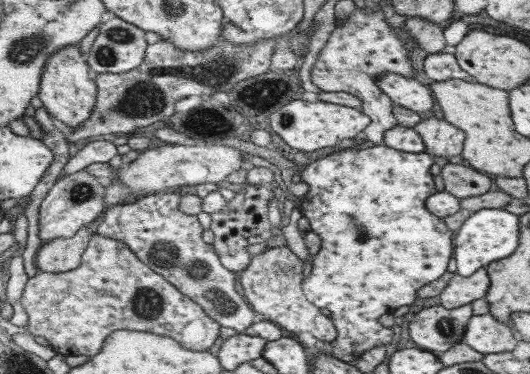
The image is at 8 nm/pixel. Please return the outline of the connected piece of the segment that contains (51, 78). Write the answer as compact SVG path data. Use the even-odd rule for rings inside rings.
M78 45L62 48L49 57L45 68L41 71L39 92L36 96L50 119L66 129L79 127L89 117L96 99L93 74L85 63L85 57L79 53Z

